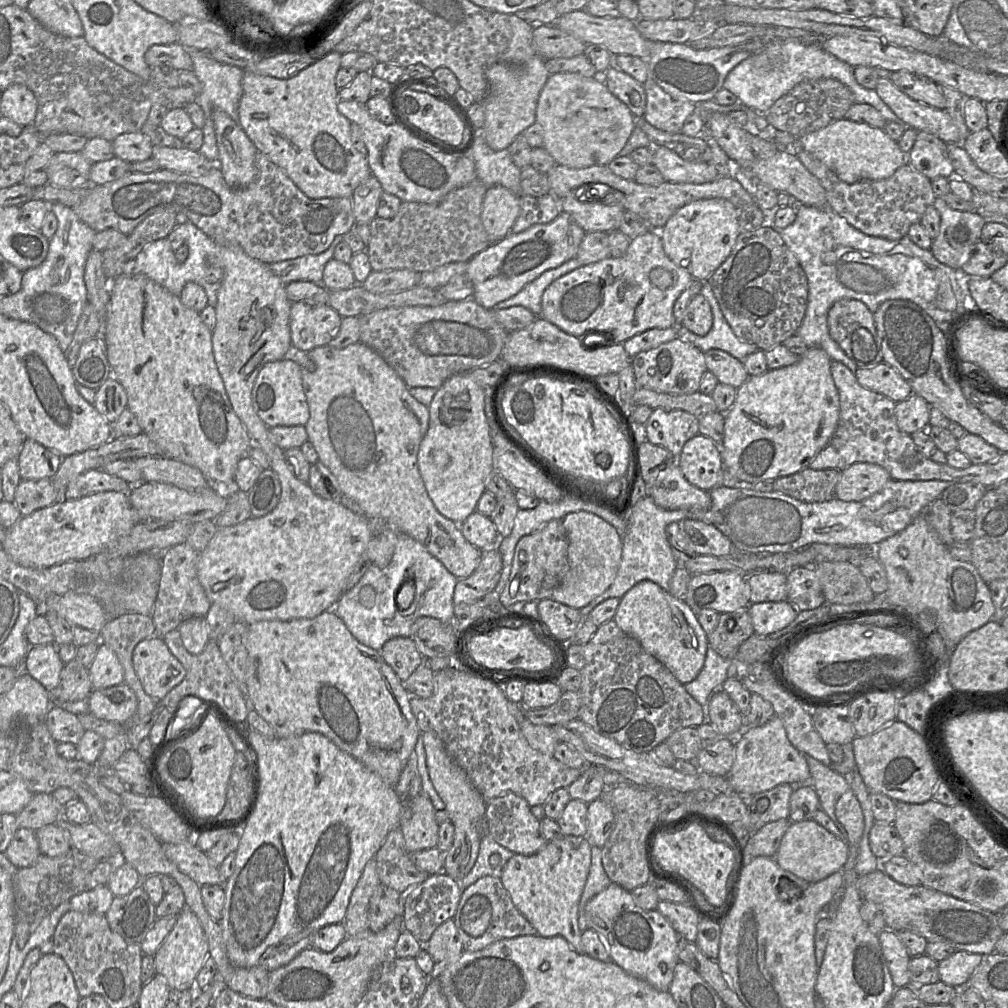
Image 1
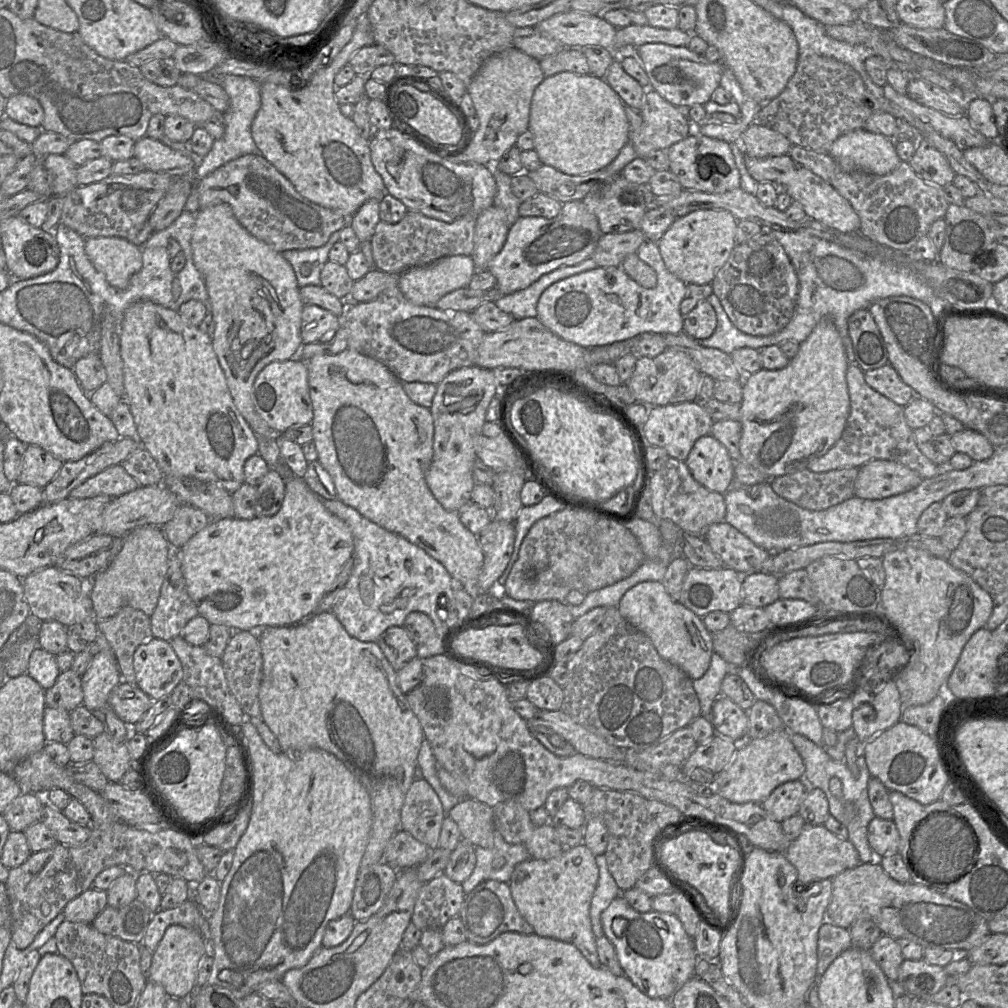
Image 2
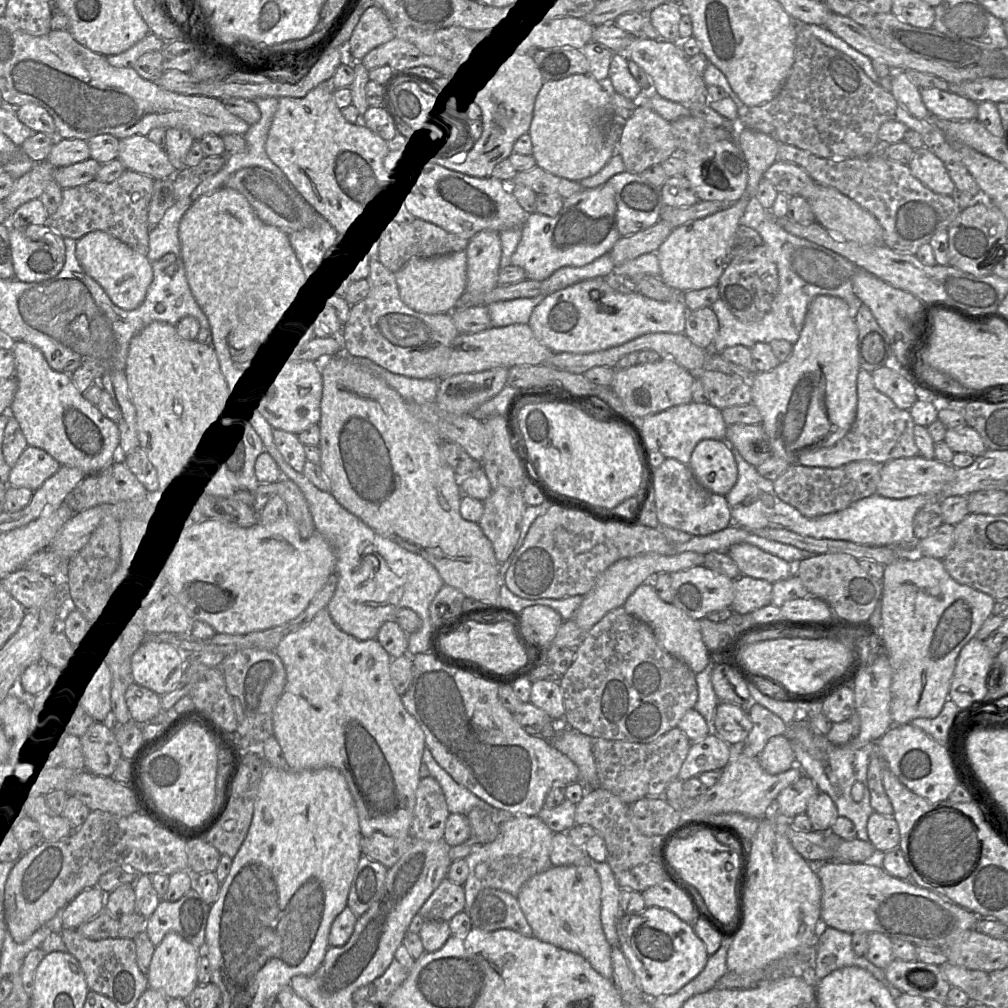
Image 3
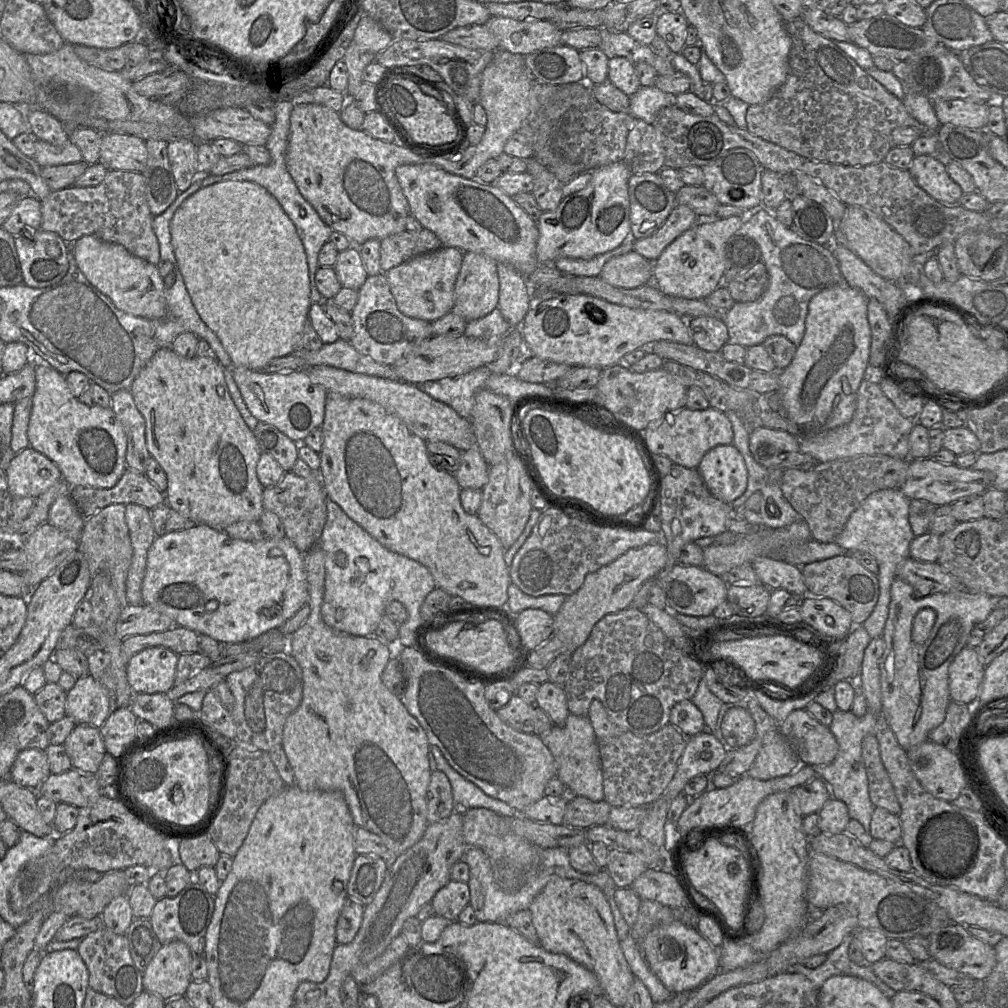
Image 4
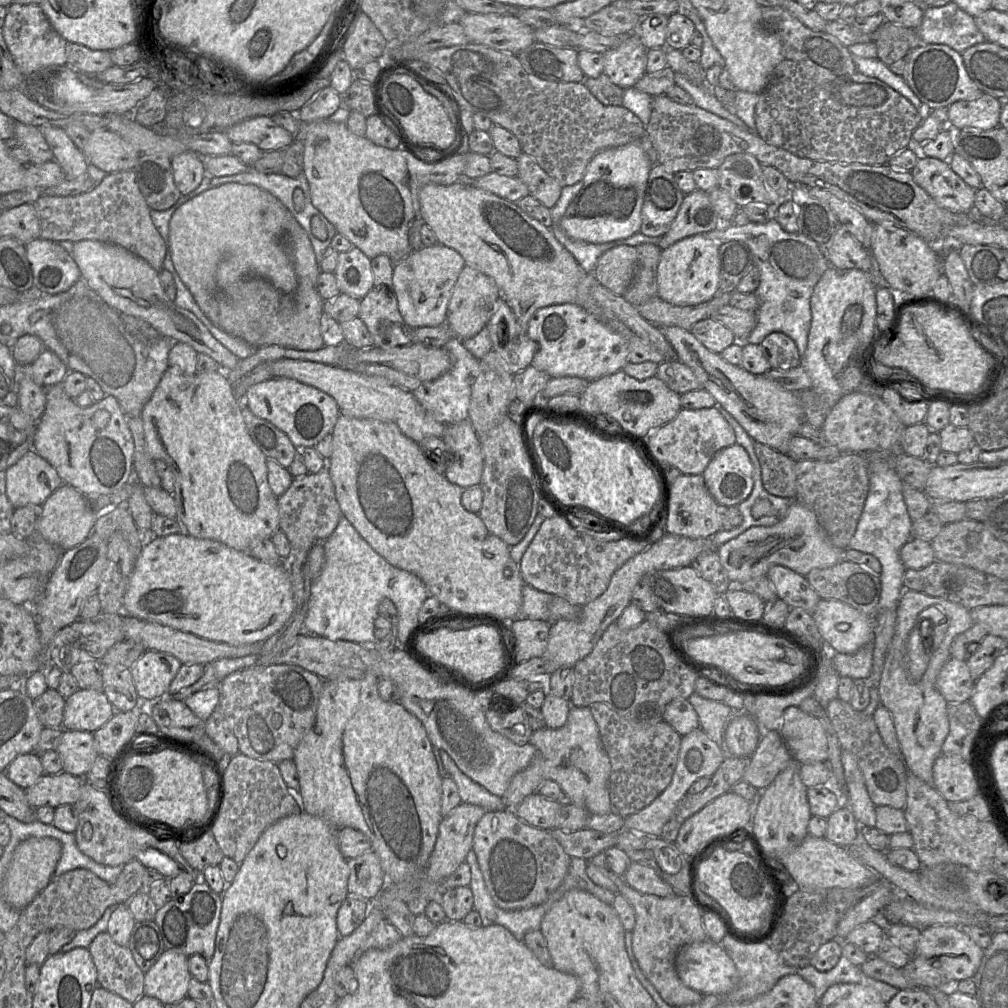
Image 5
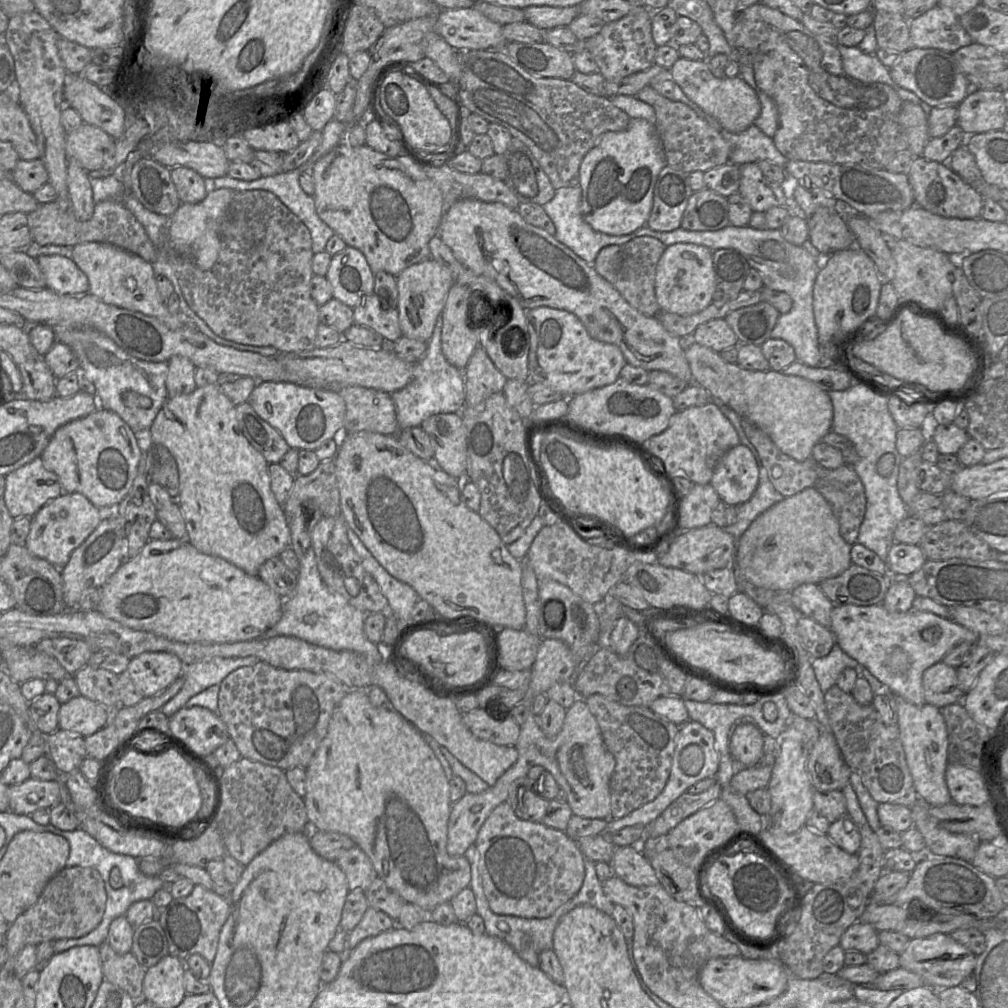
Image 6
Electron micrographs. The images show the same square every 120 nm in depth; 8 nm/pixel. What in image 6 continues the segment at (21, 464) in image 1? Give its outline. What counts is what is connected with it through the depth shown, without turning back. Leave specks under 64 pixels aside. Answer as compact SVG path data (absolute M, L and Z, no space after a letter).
M41 457L5 476L4 502L13 518L32 518L49 500L62 493L57 475L45 468Z

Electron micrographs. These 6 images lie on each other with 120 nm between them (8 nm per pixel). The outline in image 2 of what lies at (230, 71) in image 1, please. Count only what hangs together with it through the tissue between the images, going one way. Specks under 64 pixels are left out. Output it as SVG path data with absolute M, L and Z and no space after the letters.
M227 74L218 76L216 83L220 85L229 97L229 107L224 113L220 113L220 119L224 125L224 134L216 139L211 150L201 159L194 170L196 180L204 178L217 168L228 162L238 159L247 154L259 154L252 135L251 124L261 106L260 85L264 82L258 82L252 78Z

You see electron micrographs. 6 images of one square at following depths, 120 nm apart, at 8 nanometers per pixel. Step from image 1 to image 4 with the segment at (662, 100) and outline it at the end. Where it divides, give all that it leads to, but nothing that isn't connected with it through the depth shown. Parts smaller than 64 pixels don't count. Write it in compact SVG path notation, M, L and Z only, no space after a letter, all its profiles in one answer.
M635 119L627 136L623 162L632 174L659 173L664 167L664 150L652 124Z

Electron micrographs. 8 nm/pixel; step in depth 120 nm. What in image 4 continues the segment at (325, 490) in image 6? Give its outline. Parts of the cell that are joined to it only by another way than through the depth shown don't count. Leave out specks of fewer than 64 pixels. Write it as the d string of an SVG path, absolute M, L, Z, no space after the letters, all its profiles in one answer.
M292 471L285 472L274 486L264 487L264 510L274 512L282 521L286 537L305 554L318 543L327 519L327 494L319 478L319 471L310 477L301 477Z

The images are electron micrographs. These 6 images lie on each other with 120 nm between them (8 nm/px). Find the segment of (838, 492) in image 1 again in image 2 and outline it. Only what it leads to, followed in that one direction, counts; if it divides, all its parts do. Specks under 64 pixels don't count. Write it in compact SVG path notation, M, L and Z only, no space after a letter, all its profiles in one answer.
M872 460L858 469L854 496L879 500L917 487L922 478L910 468L891 460Z

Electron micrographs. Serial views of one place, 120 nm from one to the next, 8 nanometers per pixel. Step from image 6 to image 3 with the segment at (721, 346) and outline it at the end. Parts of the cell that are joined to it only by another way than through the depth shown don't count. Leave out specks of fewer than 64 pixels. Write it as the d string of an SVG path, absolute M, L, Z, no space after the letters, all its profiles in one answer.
M711 307L687 312L684 333L697 346L711 349L718 330L718 317Z

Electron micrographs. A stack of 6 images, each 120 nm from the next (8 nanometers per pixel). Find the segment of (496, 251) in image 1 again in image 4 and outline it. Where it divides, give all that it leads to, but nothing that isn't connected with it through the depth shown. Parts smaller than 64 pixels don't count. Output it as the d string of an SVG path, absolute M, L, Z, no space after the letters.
M623 161L592 171L586 187L563 197L554 211L543 212L537 221L539 237L536 257L539 264L552 264L558 258L591 259L617 248L631 232L628 181L631 170Z

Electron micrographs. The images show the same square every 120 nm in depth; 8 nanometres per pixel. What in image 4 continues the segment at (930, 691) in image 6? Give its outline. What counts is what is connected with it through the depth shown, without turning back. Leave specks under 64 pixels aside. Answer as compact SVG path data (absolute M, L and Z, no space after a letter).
M965 646L949 666L950 701L975 703L985 671L975 648Z

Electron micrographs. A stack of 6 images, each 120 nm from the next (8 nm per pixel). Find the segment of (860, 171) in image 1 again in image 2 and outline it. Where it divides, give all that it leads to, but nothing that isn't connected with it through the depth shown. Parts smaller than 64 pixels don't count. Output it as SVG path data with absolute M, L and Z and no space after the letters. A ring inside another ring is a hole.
M752 123L736 141L743 155L755 158L782 156L793 144L781 133L758 123ZM864 129L840 136L832 145L832 156L844 171L887 175L901 163L895 141Z

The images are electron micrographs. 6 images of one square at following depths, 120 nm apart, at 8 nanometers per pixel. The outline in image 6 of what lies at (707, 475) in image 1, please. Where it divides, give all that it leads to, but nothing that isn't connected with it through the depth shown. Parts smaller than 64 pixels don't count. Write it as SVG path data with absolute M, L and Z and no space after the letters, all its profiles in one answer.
M743 444L729 449L718 461L710 484L728 506L748 501L759 483L759 469L751 451Z

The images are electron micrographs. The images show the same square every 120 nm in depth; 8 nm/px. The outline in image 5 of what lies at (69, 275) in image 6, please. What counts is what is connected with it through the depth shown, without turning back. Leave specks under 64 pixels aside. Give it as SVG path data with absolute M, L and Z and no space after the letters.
M40 237L25 244L34 288L48 294L67 291L80 278L72 256L60 245Z

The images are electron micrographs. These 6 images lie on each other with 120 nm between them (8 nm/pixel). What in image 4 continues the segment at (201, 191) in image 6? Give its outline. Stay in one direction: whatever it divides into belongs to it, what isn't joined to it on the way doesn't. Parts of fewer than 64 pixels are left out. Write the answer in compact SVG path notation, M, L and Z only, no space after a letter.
M179 139L167 143L168 158L179 193L189 188L197 173L197 142Z

